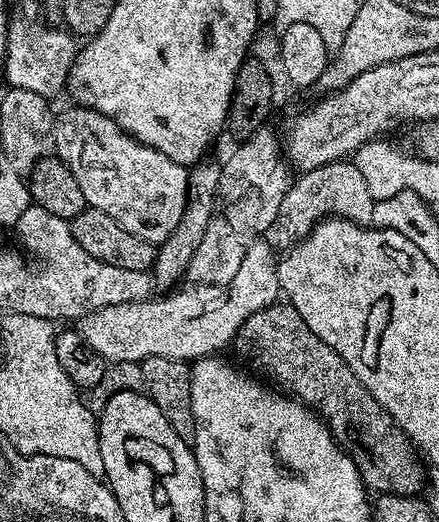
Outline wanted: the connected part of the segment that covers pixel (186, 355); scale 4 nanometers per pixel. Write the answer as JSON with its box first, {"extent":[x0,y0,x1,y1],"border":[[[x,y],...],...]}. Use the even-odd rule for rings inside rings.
{"extent":[79,241,282,363],"border":[[[265,241],[250,243],[245,248],[243,265],[231,282],[224,285],[189,285],[186,291],[165,293],[162,299],[150,297],[143,303],[107,305],[79,320],[83,341],[109,363],[137,362],[147,357],[171,357],[195,361],[209,357],[220,347],[228,348],[237,338],[237,331],[259,309],[278,302],[282,294],[277,276],[278,256]]]}

